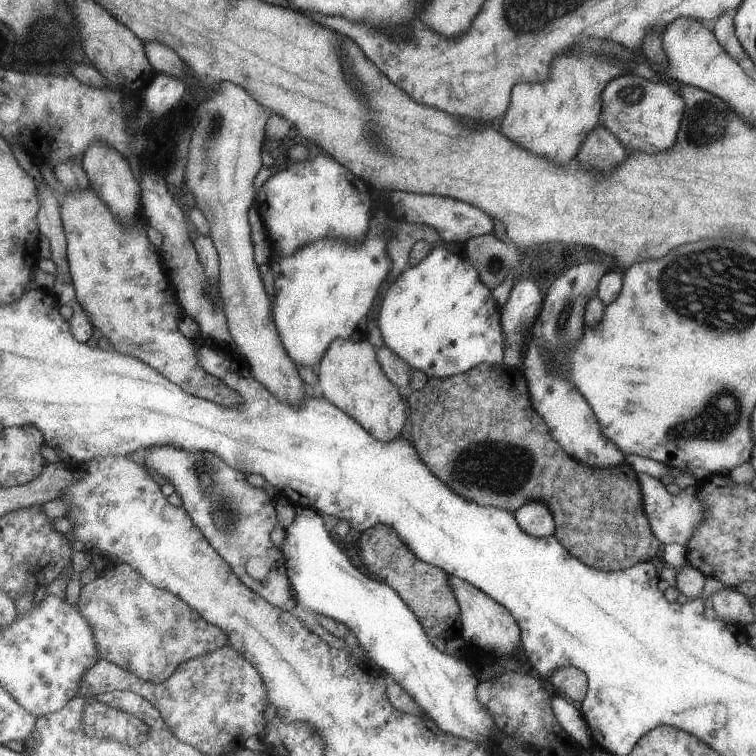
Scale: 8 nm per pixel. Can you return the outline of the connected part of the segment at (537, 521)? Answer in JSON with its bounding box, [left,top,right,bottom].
[514,501,554,538]

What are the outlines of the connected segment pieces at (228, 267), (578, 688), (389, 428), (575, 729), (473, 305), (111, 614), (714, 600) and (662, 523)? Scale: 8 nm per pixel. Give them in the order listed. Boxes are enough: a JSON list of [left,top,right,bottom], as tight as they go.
[[183,82,305,404],[547,667,589,702],[315,338,405,442],[551,695,595,752],[377,242,503,378],[77,562,227,684],[708,589,754,626],[639,473,703,546]]

